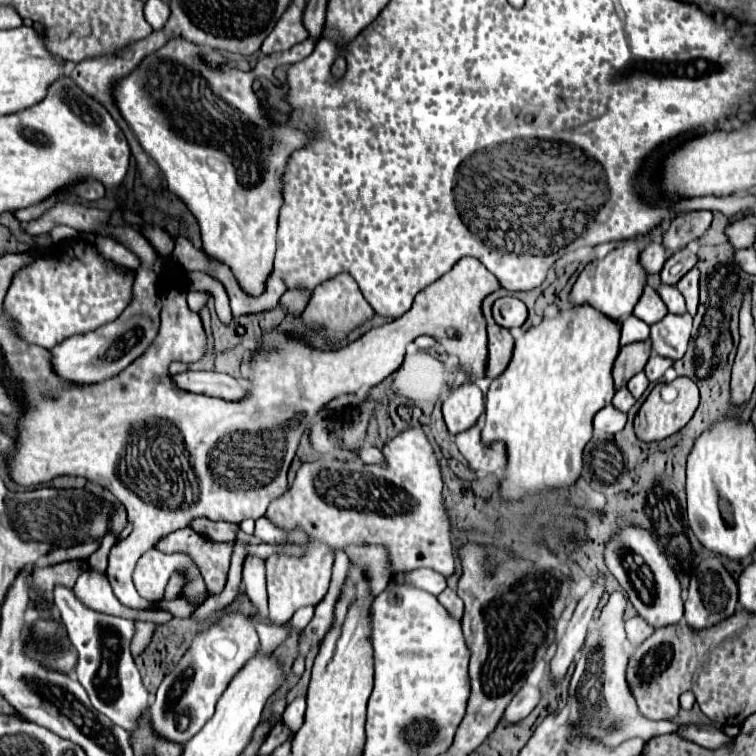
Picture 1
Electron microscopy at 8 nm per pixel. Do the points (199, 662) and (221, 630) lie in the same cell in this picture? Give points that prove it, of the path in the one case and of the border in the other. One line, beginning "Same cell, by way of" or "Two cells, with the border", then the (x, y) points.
Same cell, by way of (201, 643)

